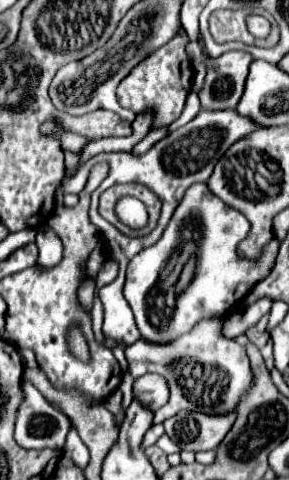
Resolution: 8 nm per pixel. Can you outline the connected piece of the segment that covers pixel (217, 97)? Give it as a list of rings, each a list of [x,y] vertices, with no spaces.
[[[188,43],[188,55],[194,63],[208,63],[204,85],[198,93],[202,109],[236,109],[252,57],[242,51],[230,51],[212,59],[204,55],[200,43]]]

